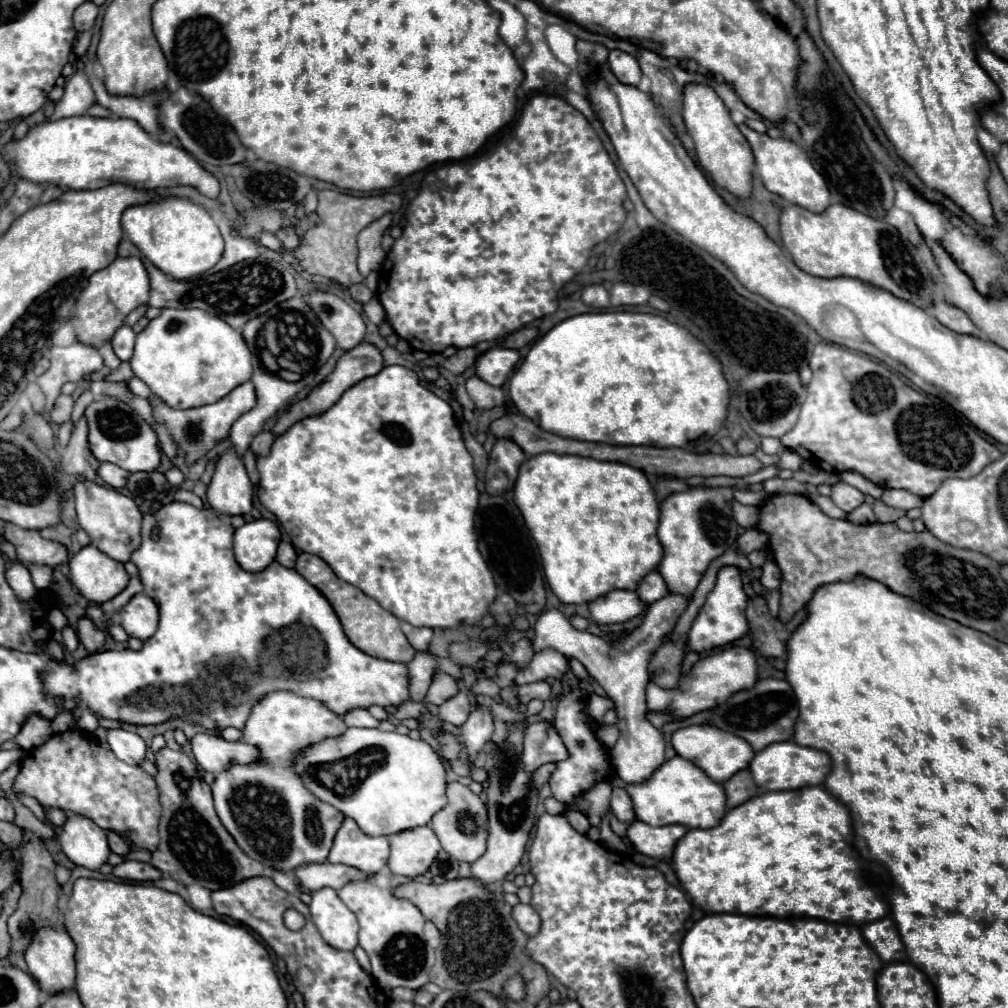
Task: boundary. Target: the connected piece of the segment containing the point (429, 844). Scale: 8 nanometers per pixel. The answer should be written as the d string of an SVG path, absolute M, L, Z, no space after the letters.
M418 826L412 830L404 830L400 834L392 834L388 836L388 840L390 840L388 870L392 874L408 878L424 874L440 850L440 842L434 830L428 826Z

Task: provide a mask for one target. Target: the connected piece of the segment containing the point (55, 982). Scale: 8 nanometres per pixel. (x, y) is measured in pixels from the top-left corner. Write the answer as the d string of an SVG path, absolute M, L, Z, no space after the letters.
M40 928L34 934L24 958L26 958L30 974L36 978L36 982L48 996L74 988L74 978L76 978L74 950L76 950L76 946L64 928Z

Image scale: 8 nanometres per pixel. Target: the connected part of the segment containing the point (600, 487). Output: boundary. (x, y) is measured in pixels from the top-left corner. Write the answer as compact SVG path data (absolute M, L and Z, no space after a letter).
M544 452L538 456L528 458L522 466L520 466L520 474L518 480L514 484L514 502L520 508L524 522L538 546L538 552L542 556L542 566L544 566L544 574L546 574L546 582L552 588L552 592L560 598L560 602L566 604L584 604L584 602L592 602L598 596L604 596L612 590L634 590L636 584L658 566L658 562L662 560L662 544L656 538L656 528L658 528L658 518L660 518L660 508L658 508L658 500L656 500L656 492L650 486L646 474L642 470L636 470L628 464L622 462L600 462L594 458L584 458L584 456L572 456L572 454L554 454L554 452Z

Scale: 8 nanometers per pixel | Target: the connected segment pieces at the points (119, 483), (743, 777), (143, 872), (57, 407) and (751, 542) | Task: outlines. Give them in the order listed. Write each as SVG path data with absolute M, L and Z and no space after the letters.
M102 462L98 468L98 476L112 488L124 488L128 482L128 472L116 464Z
M740 770L738 774L734 774L728 782L722 784L724 792L726 792L726 808L736 808L742 802L754 798L758 794L758 788L750 776L748 770Z
M136 860L122 862L122 864L114 866L112 872L122 880L132 880L132 882L148 882L148 880L154 882L154 880L160 880L164 876L152 864L144 864L144 862L136 862Z
M60 396L54 404L54 408L50 410L50 422L56 422L56 424L62 424L66 420L70 420L70 414L72 414L72 408L74 408L74 398L72 396Z
M748 528L740 538L738 546L742 554L750 554L752 550L764 550L768 546L768 534L764 534L758 528Z

